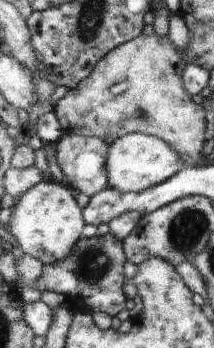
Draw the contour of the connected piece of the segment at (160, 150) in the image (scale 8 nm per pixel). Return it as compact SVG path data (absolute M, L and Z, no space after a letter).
M139 132L119 137L108 146L105 155L105 173L107 187L117 189L119 193L141 193L145 189L154 188L173 177L183 168L183 161L169 143Z

